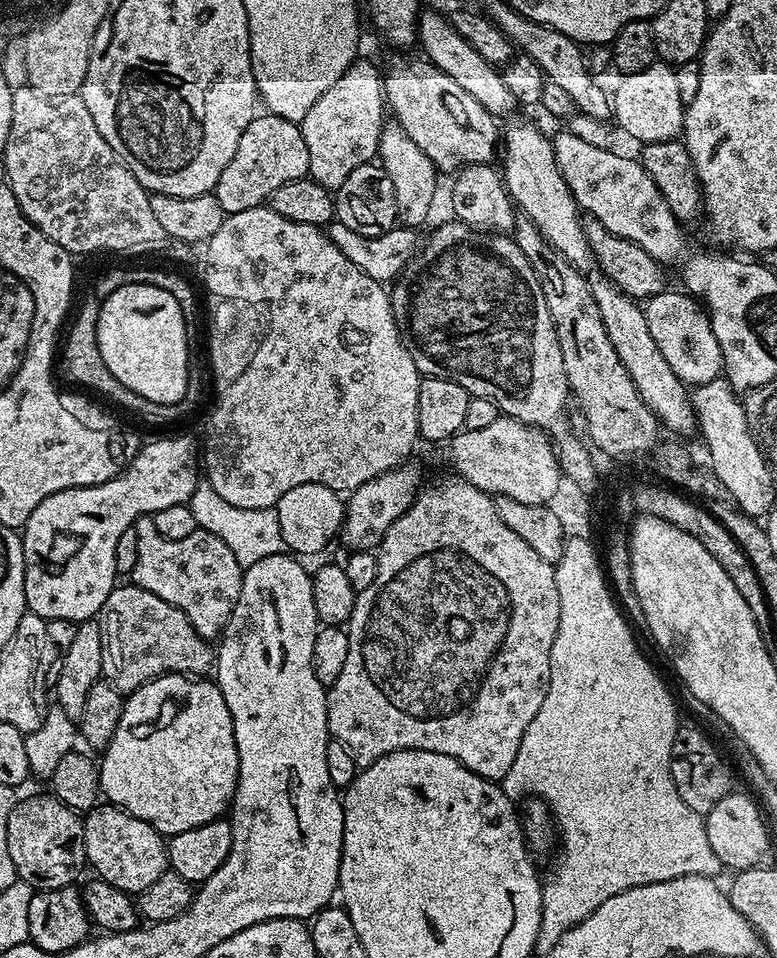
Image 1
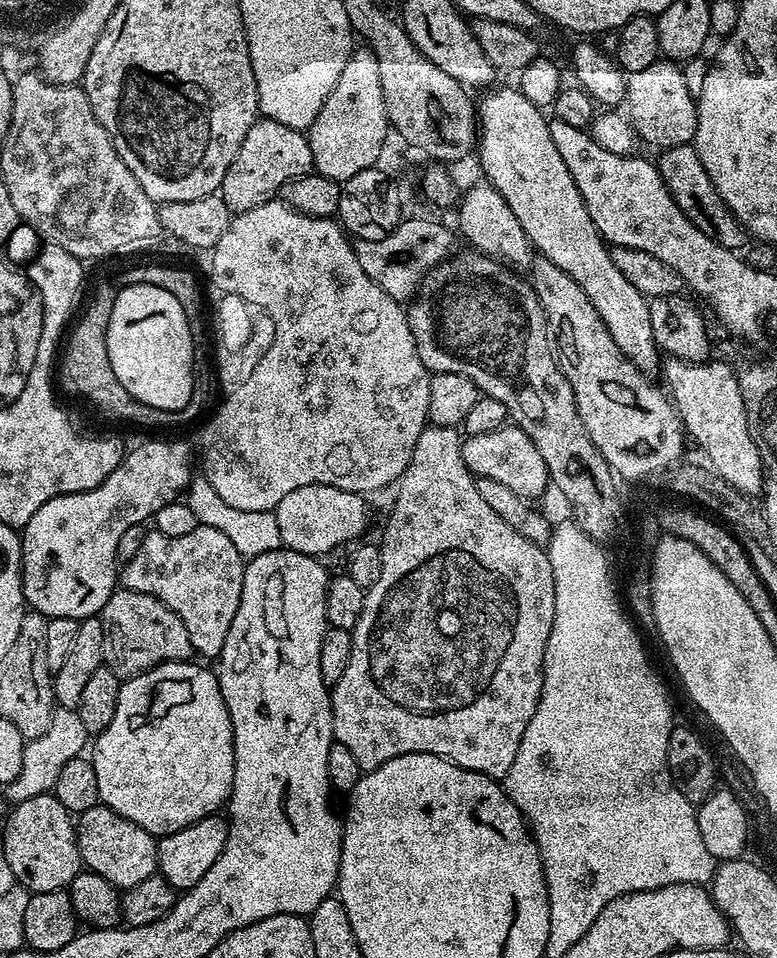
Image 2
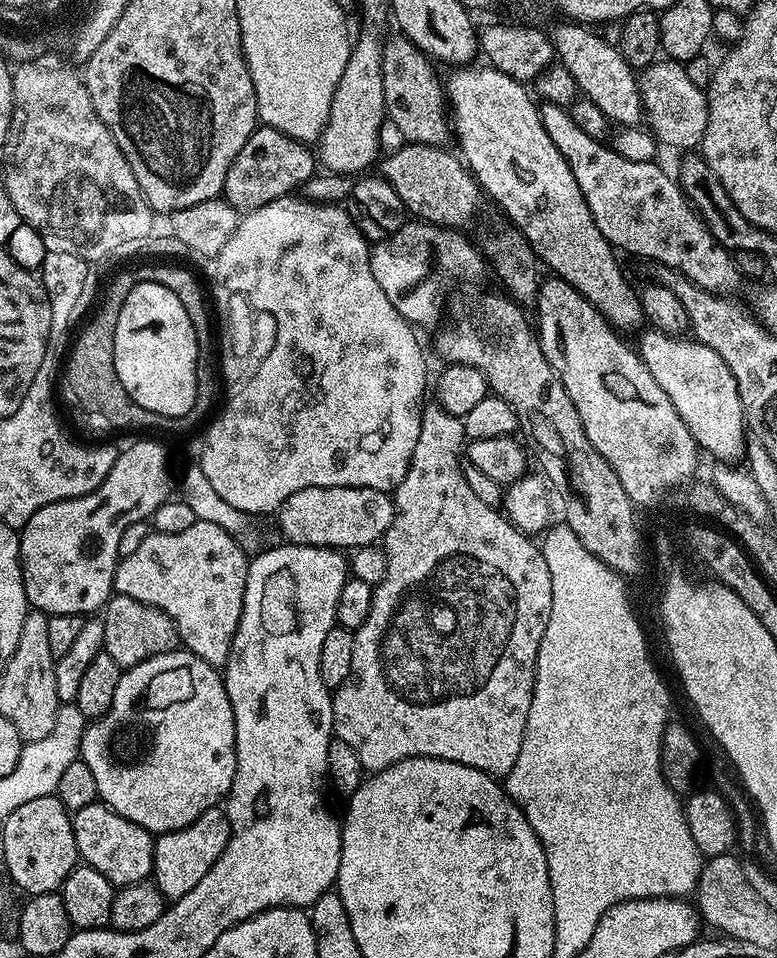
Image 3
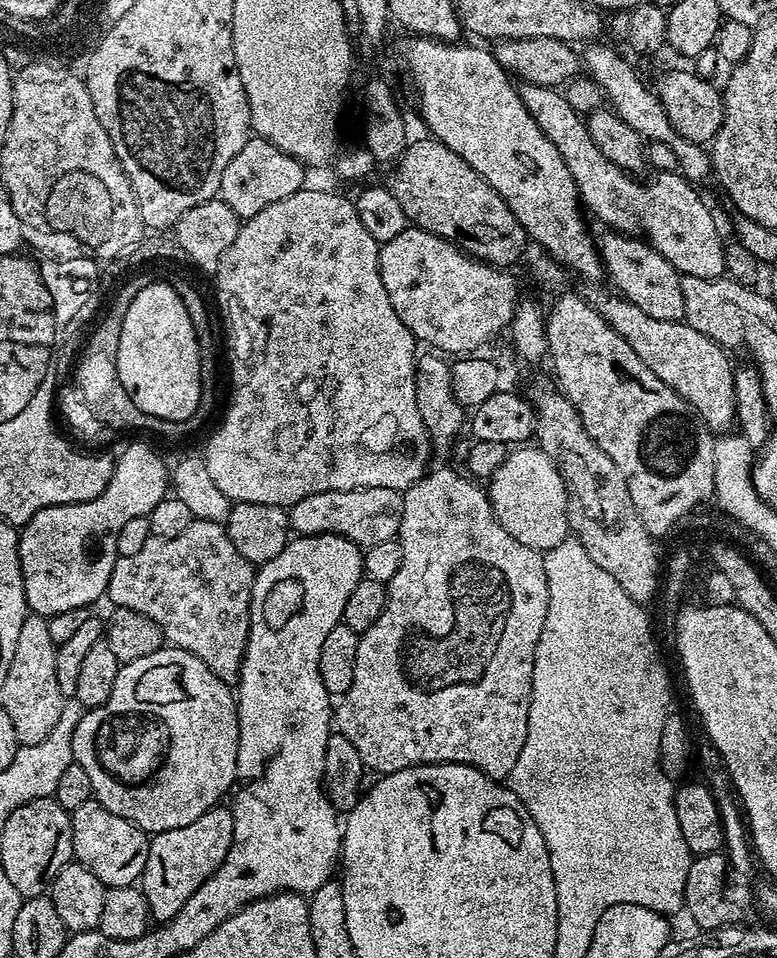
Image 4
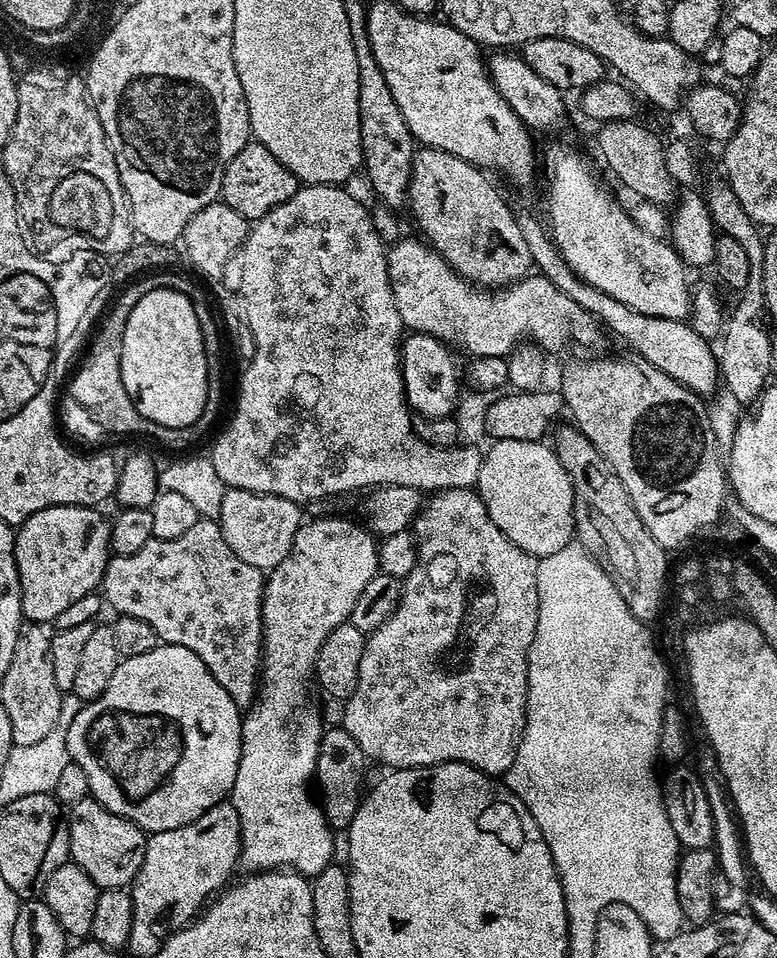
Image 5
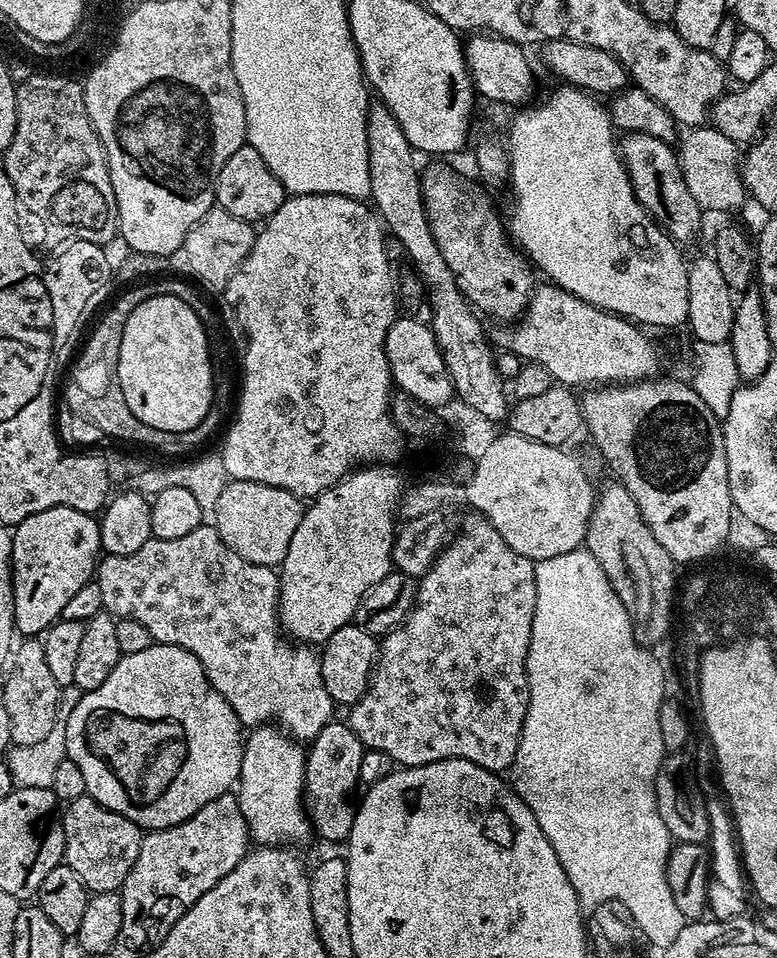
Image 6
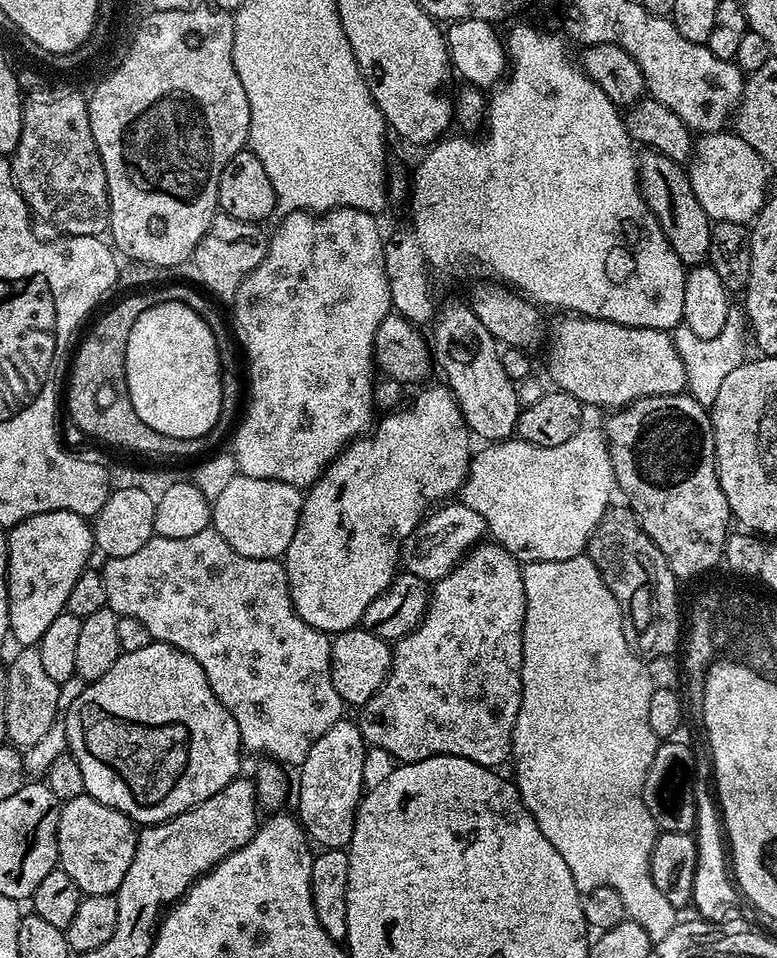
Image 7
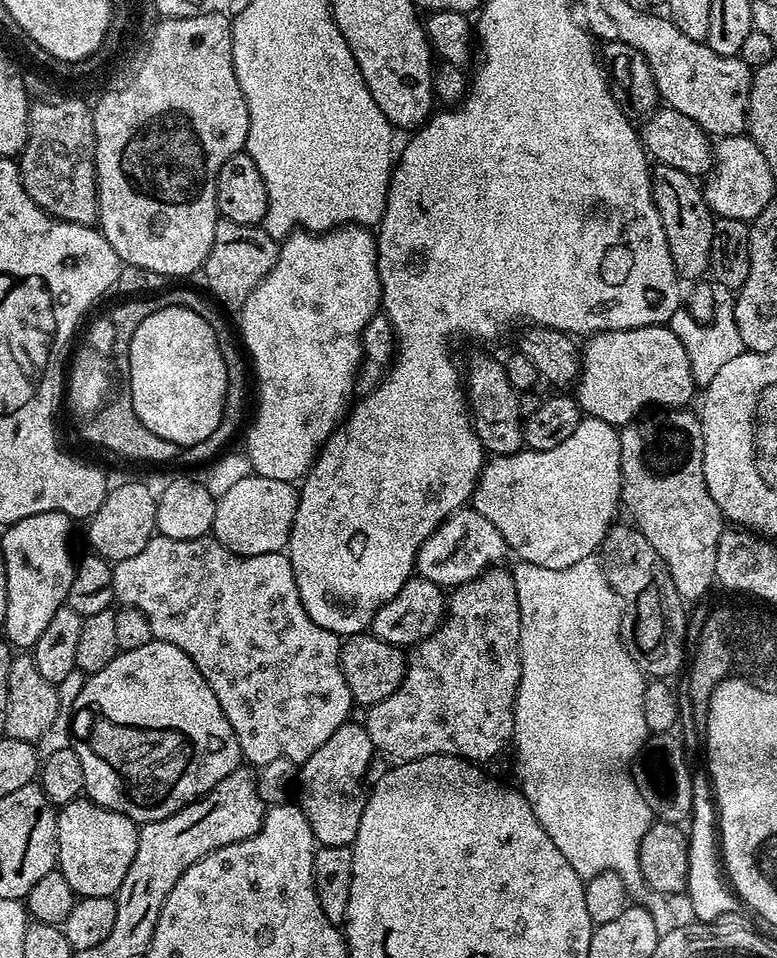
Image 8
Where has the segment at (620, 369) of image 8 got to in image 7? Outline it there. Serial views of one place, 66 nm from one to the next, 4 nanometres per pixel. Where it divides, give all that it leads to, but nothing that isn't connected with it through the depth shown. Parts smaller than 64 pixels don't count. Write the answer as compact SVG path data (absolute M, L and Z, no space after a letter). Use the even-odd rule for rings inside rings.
M564 314L561 320L550 324L550 336L553 336L552 345L548 348L548 372L552 375L552 380L557 389L566 394L570 394L574 398L578 398L581 405L588 406L593 404L596 408L608 408L607 410L615 410L617 408L625 408L627 404L633 404L636 400L641 400L647 396L675 396L685 391L687 382L686 370L683 369L682 358L679 357L678 350L675 348L675 342L671 335L662 328L631 328L630 326L622 326L614 322L606 322L605 320L595 320L589 316L578 316L575 314Z

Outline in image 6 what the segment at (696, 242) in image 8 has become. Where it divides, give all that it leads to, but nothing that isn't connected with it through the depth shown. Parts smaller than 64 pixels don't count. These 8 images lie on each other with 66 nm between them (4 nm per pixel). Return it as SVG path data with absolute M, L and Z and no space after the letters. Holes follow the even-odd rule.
M625 132L619 137L618 153L621 163L624 164L628 181L632 184L636 200L644 208L644 211L668 233L668 237L672 240L683 242L683 240L694 239L696 231L700 228L702 209L698 206L698 202L694 202L694 197L690 195L690 190L686 190L686 182L676 162L673 145L667 140L659 140L648 134Z

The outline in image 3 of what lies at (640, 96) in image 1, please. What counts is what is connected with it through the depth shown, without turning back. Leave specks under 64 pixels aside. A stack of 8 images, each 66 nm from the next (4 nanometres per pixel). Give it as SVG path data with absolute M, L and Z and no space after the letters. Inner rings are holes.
M667 58L657 59L639 73L639 86L643 115L652 136L661 145L669 144L672 148L699 149L706 134L708 121L708 98L705 89L694 86L686 74L684 64Z

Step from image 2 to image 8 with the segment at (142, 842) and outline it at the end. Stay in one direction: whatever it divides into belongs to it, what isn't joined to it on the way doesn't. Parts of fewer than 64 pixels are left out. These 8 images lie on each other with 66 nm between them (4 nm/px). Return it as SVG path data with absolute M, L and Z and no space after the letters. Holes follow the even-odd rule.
M71 800L56 818L56 862L58 870L81 896L115 897L134 862L140 828L126 814L103 808L93 800Z

